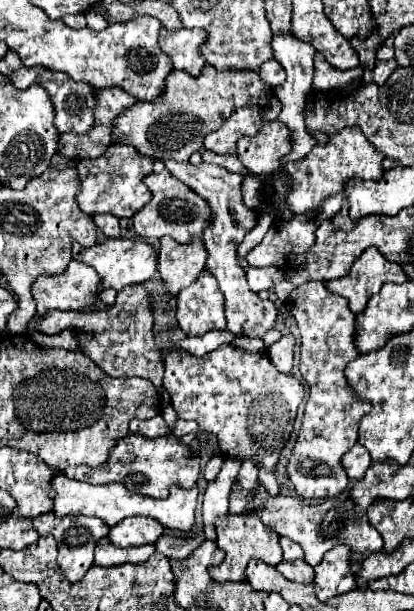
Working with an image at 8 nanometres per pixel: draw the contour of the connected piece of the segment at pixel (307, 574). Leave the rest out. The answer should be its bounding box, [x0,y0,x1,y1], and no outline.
[276,560,314,584]

